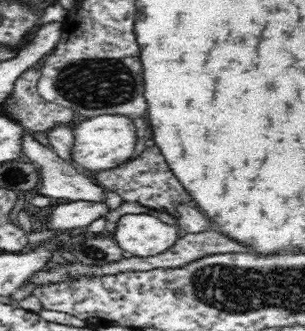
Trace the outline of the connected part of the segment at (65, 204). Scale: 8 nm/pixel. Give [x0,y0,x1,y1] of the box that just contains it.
[46,201,109,230]

